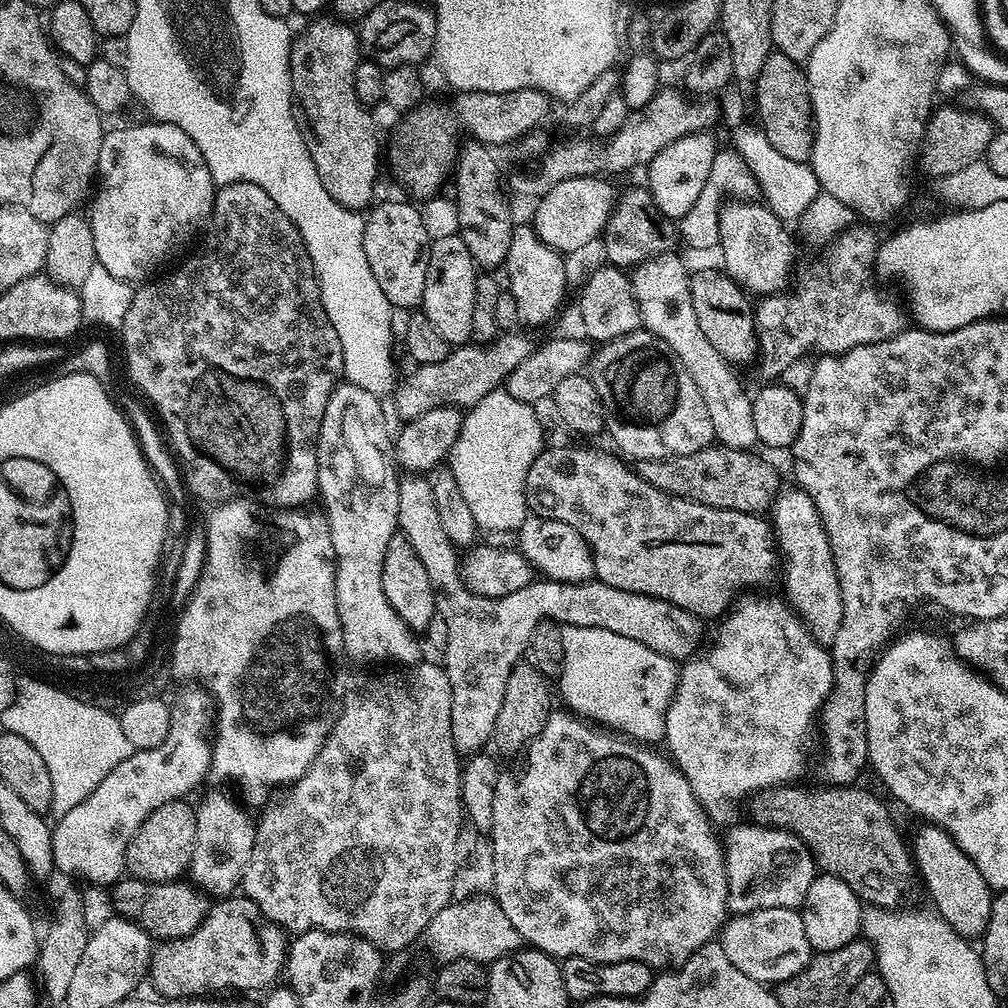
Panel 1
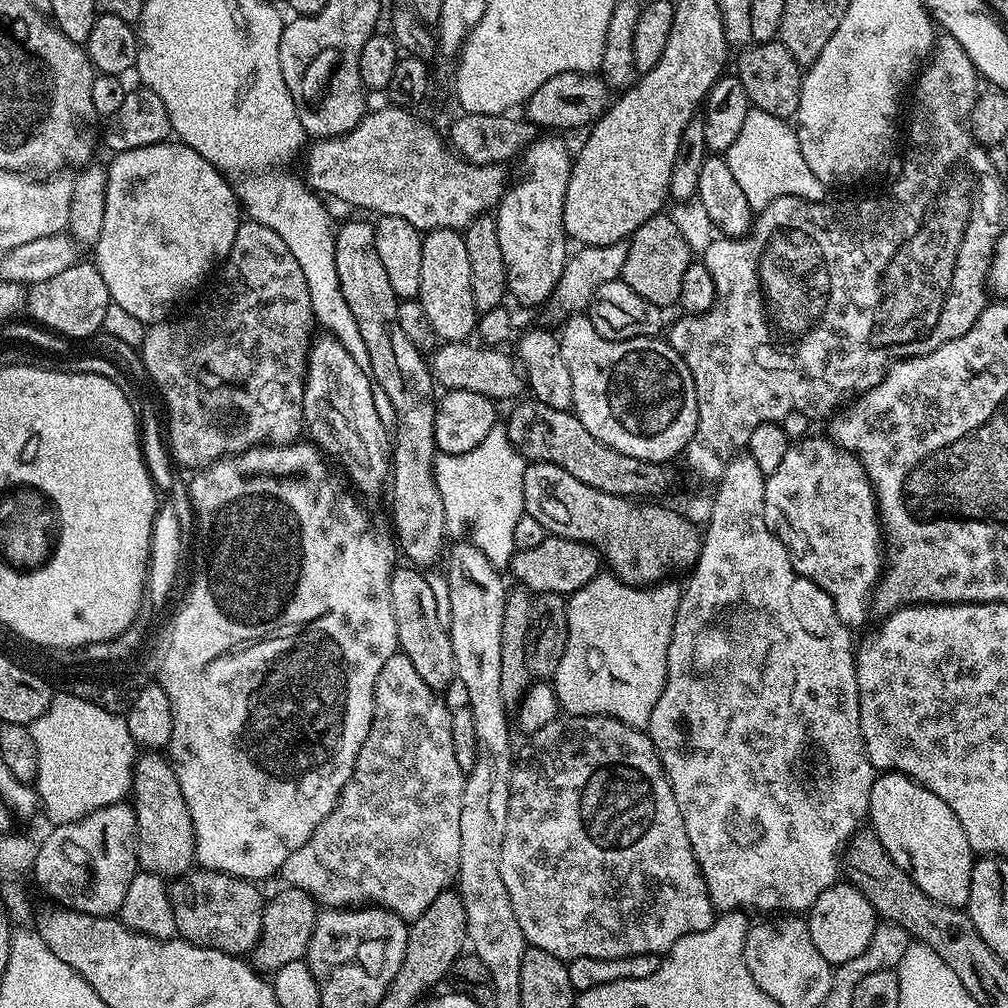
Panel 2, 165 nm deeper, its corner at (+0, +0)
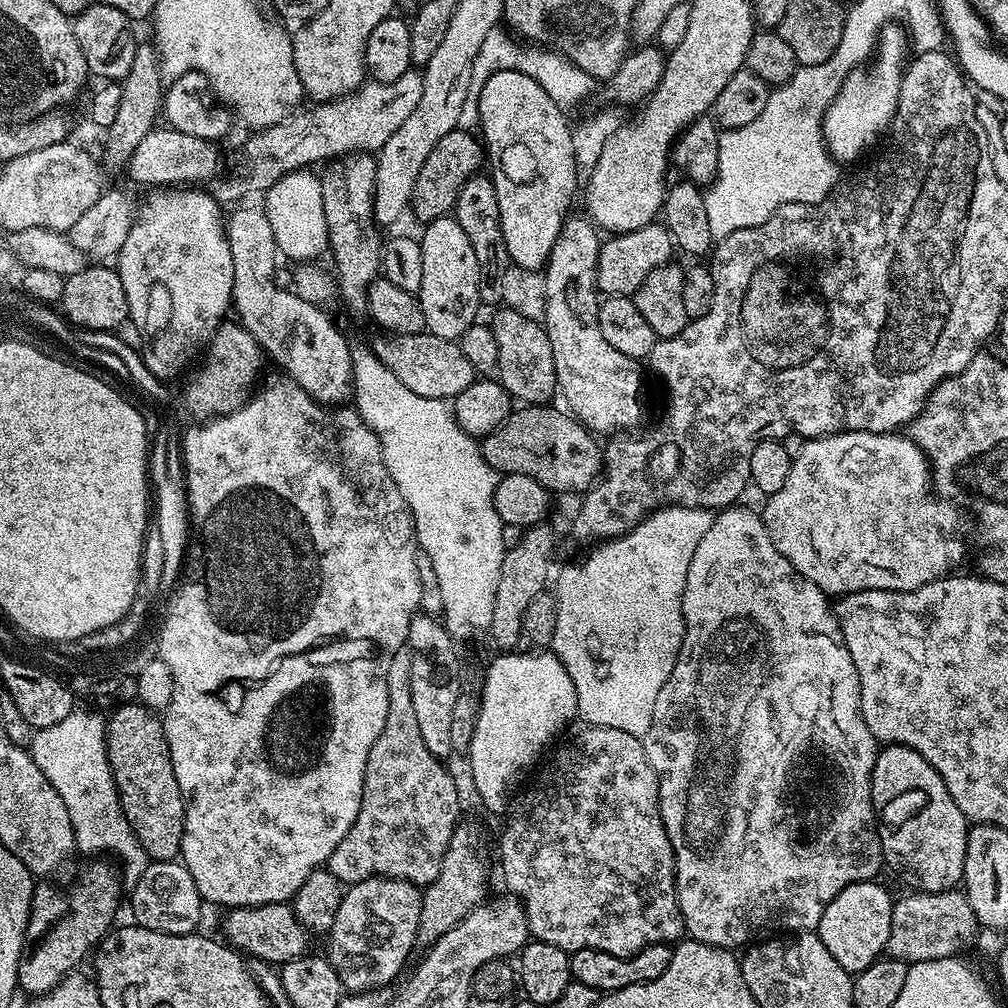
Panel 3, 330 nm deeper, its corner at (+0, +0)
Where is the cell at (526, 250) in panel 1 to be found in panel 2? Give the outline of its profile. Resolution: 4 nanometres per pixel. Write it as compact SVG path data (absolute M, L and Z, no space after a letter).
M541 135L524 149L519 161L521 180L516 180L513 184L511 181L505 187L504 196L494 212L498 243L502 246L502 258L506 262L508 290L511 299L516 299L520 304L540 306L547 302L558 286L558 278L562 278L564 263L570 255L570 237L564 231L564 203L568 193L568 179L574 167L574 156L571 151L568 153L567 146L556 136L559 135Z

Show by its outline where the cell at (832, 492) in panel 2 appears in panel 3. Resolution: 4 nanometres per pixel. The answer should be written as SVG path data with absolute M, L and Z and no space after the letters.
M839 432L833 436L818 436L805 439L802 451L792 458L786 486L763 501L762 519L774 546L814 586L818 586L829 597L839 598L849 592L862 590L886 590L887 592L909 592L923 584L929 584L949 575L964 560L964 540L960 537L960 516L955 503L941 500L932 487L932 473L924 451L904 434L890 432Z

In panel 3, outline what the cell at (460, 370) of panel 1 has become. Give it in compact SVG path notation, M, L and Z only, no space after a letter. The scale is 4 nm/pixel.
M660 222L642 224L638 230L609 235L600 245L600 265L596 267L597 289L605 297L635 297L648 275L673 259L672 250L674 239Z

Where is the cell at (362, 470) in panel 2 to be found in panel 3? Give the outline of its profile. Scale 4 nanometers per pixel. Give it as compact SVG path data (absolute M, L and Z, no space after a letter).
M237 207L231 217L226 220L226 231L230 242L230 258L234 258L234 290L232 291L232 308L235 319L240 325L258 341L261 348L269 357L272 356L278 363L284 364L283 371L306 394L310 394L319 404L325 406L340 406L344 400L353 395L354 385L352 383L352 348L350 343L336 329L335 324L323 313L321 305L306 302L295 291L283 292L278 285L272 281L272 275L276 272L276 260L278 261L278 249L274 230L270 230L267 212L256 208Z

